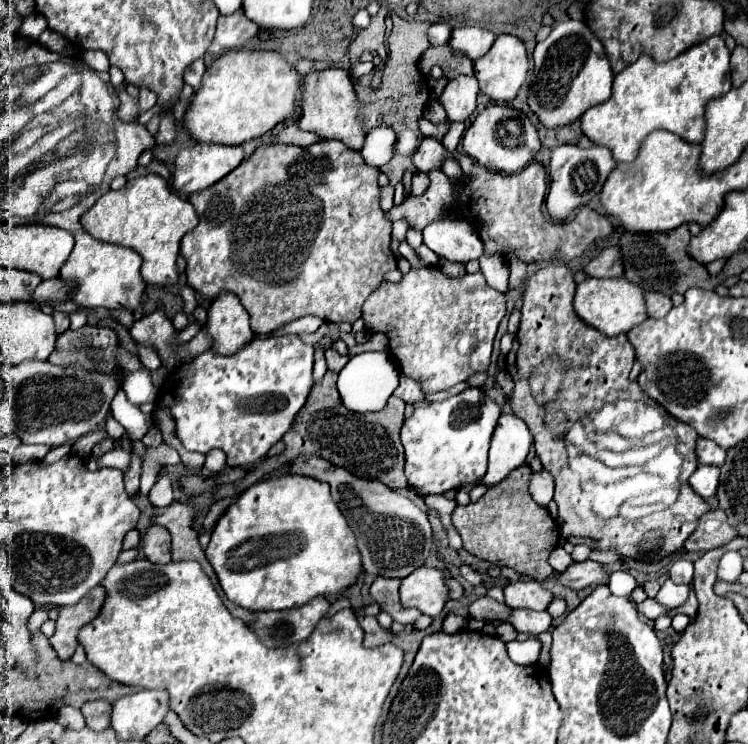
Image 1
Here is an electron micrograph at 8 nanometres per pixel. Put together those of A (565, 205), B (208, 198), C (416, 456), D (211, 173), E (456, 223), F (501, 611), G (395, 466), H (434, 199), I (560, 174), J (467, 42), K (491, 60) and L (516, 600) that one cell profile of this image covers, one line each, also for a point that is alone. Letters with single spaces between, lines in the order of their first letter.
A I
B
C
D
E
F
G
H
J
K
L

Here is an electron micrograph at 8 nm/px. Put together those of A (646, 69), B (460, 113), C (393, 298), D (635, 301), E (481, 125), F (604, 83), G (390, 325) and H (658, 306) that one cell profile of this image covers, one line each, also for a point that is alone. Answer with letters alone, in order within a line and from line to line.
A
B
C G
D
E
F
H

